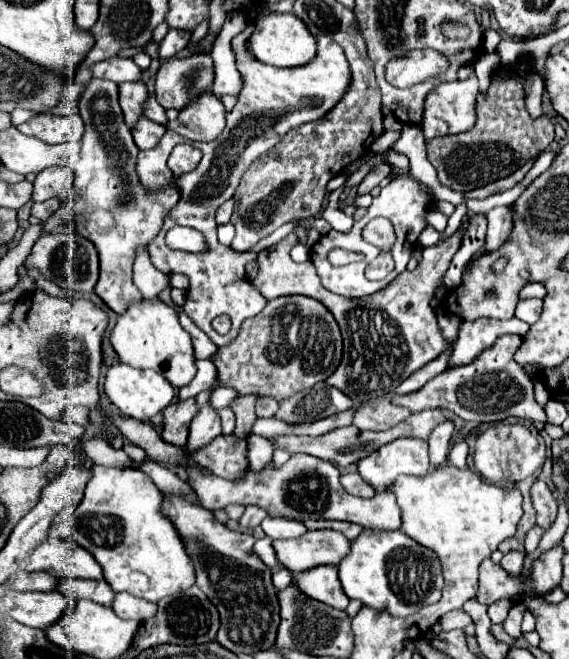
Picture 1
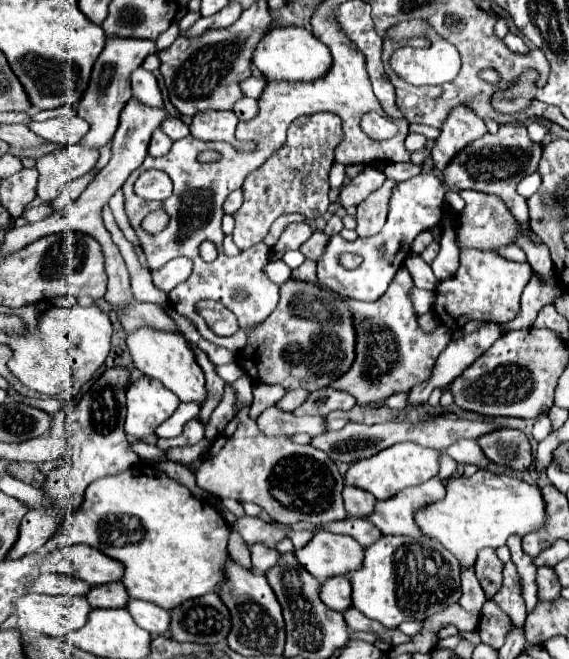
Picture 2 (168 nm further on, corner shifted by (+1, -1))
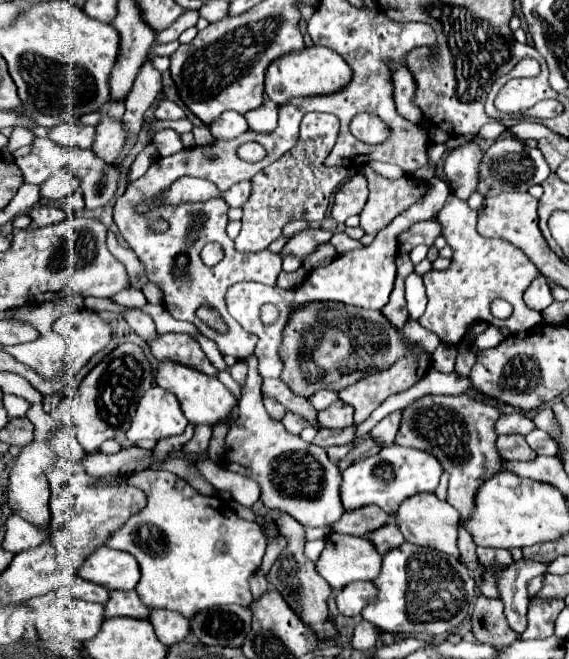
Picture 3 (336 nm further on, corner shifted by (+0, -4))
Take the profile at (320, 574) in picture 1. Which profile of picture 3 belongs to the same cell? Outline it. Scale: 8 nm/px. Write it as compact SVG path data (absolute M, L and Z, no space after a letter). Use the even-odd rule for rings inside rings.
M353 582L347 584L341 592L337 592L337 608L343 616L359 614L369 602L375 600L375 586L373 582Z

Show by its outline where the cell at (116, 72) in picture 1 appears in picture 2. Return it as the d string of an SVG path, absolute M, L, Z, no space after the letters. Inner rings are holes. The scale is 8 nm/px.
M142 67L136 69L136 73L132 73L132 91L134 91L134 97L144 105L164 107L164 99L162 99L156 77Z

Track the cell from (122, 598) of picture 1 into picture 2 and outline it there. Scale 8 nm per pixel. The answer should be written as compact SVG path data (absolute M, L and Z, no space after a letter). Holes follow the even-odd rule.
M128 601L128 611L134 621L152 635L164 635L170 629L170 613L152 601Z

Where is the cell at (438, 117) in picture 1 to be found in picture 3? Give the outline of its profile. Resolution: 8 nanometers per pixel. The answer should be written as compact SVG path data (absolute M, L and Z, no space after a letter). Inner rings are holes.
M477 140L465 142L465 144L453 148L451 152L447 152L443 172L447 176L451 192L457 198L467 200L475 192L477 166L479 166L481 158L483 158L483 150L479 148Z

